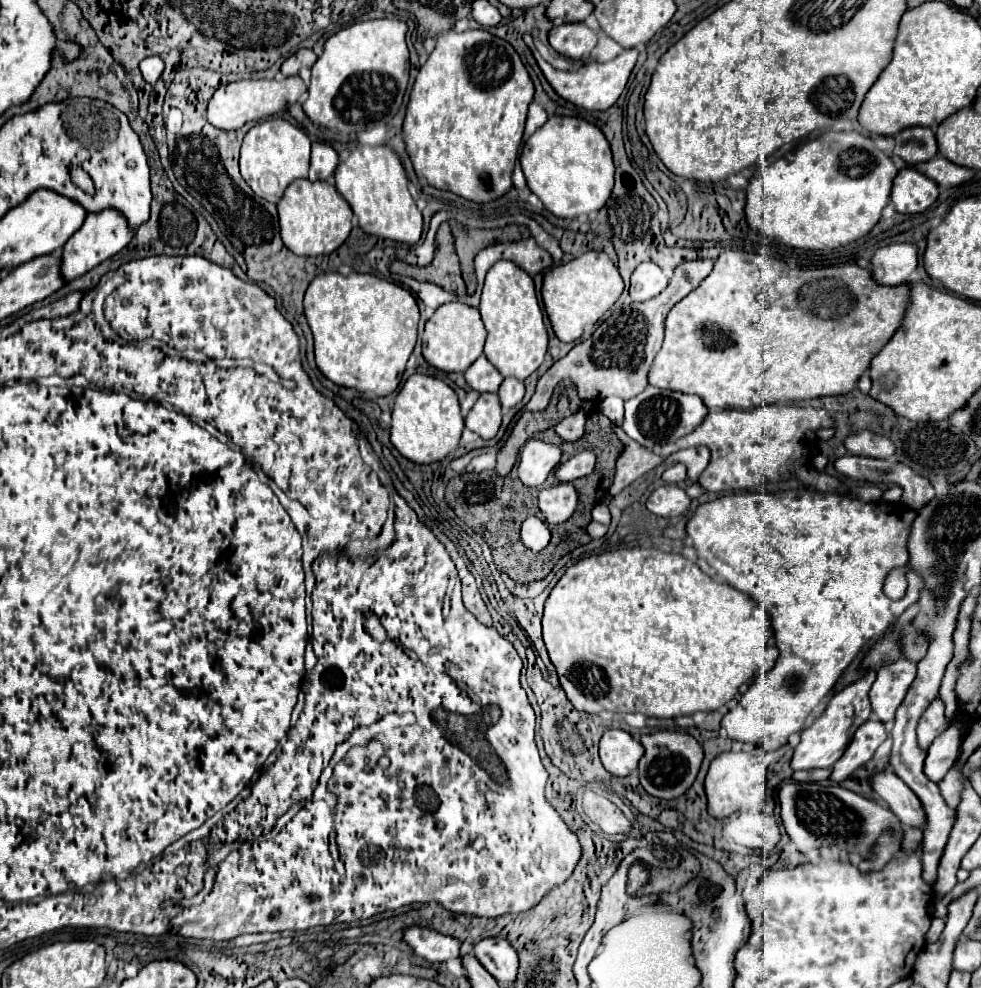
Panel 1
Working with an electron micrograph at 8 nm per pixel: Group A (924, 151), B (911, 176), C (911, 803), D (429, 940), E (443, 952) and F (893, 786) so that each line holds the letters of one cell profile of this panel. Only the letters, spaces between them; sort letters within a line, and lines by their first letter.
A
B
C F
D E

